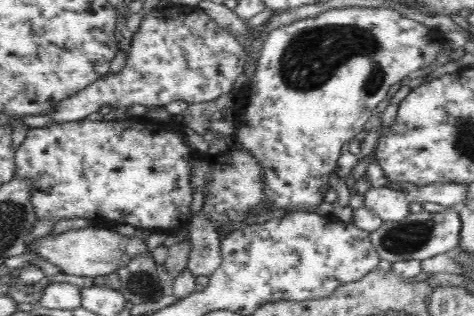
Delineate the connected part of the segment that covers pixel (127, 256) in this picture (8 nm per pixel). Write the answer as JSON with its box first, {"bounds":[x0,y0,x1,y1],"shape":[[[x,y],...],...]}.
{"bounds":[31,227,151,277],"shape":[[[114,227],[72,229],[59,235],[41,236],[36,244],[31,246],[39,256],[62,269],[62,273],[78,277],[105,276],[117,273],[121,267],[126,267],[138,254],[149,254],[151,251],[137,233],[134,236],[124,236],[114,231]]]}

